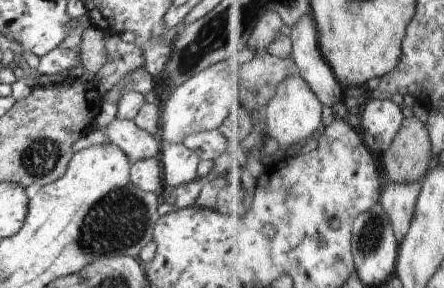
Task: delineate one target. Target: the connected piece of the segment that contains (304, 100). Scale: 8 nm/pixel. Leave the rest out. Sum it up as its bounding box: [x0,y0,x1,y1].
[265,75,324,149]

